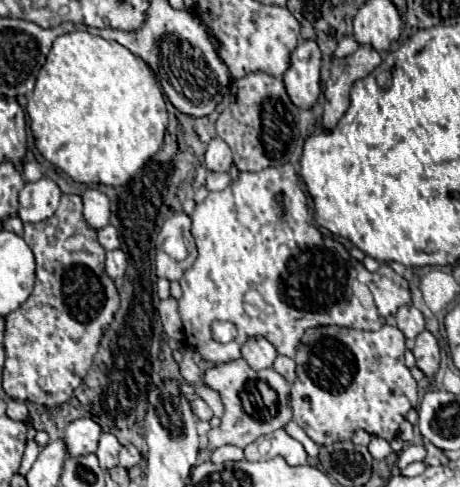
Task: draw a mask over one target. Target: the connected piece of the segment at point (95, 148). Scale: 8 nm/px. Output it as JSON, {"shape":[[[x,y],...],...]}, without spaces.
{"shape":[[[73,31],[53,41],[27,101],[39,153],[75,183],[125,185],[161,147],[167,129],[163,93],[149,65],[117,41]]]}

